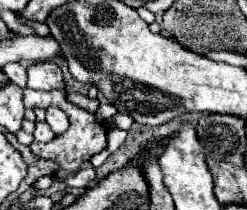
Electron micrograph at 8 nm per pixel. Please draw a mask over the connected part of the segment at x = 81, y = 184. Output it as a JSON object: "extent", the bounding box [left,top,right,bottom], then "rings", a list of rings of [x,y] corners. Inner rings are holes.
{"extent":[65,167,95,189],"rings":[[[83,167],[83,169],[79,169],[75,175],[67,177],[65,183],[67,183],[67,187],[71,187],[71,189],[87,189],[93,179],[95,179],[95,169],[93,169],[93,167]]]}

